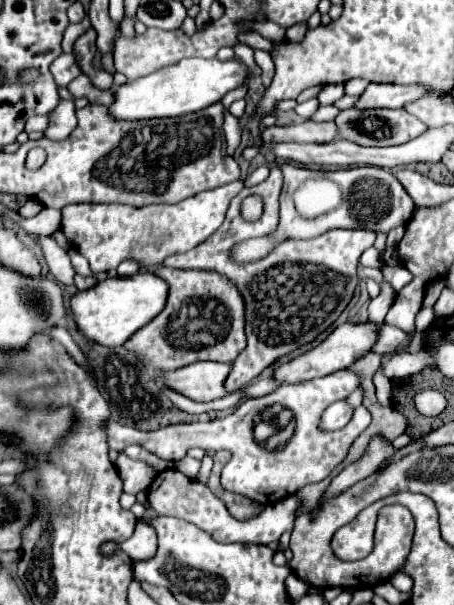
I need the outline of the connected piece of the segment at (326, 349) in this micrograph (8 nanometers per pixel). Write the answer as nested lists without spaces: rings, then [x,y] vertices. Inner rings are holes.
[[[361,322],[361,324],[341,324],[337,326],[317,348],[309,350],[303,356],[293,358],[291,362],[283,364],[277,372],[275,378],[283,380],[287,384],[293,382],[305,382],[305,380],[313,380],[313,378],[321,378],[339,370],[345,370],[347,366],[351,366],[355,360],[359,360],[361,356],[365,356],[367,352],[371,352],[371,348],[375,346],[377,338],[379,338],[379,330],[381,326],[375,322]]]

